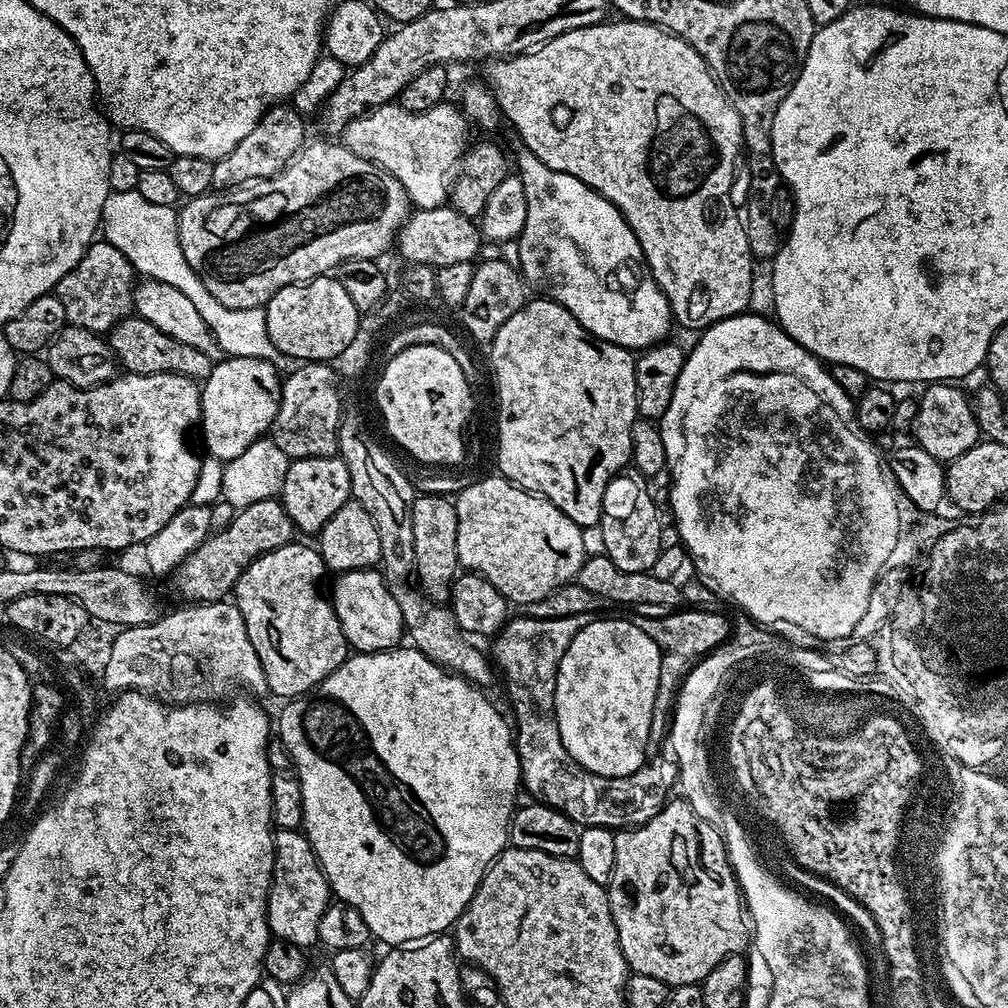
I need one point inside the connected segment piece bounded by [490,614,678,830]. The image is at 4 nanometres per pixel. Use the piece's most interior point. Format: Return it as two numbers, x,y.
527,651

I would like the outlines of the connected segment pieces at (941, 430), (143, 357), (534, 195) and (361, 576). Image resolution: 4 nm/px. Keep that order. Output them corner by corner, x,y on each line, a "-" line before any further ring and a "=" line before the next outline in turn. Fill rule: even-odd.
933,382
923,389
916,405
915,443
934,459
947,462
966,454
975,444
979,444
982,433
976,421
976,409
970,396
952,382
=
135,314
121,320
108,334
108,341
119,365
127,373
177,372
189,376
194,381
202,382
212,372
213,357
202,354
202,350
194,350
194,346
186,346
186,342
170,338
170,334
162,334
162,330
158,330
152,323
=
521,147
519,151
520,153
514,156
514,168
526,190
526,226
518,237
518,245
520,244
518,267
525,281
531,287
533,284
536,288
544,288
543,295
545,297
557,300
563,308
570,310
570,314
574,314
574,318
578,318
580,325
597,340
605,340
629,350
643,350
652,344
667,341
669,339
668,331
674,328
668,299
666,294
662,294
658,282
652,276
651,270
648,269
648,264
642,254
642,246
638,242
634,230
630,230
624,215
609,200
602,198
602,194
598,194
590,186
586,186
586,182
578,182
578,178
574,178
574,174
562,174
558,170
550,170
550,166
543,164
529,148
=
375,567
359,568
339,573
333,580
336,581
332,584
332,592
330,588
332,609
342,626
342,634
346,634
349,649
357,653
387,652
405,639
402,610
398,610
398,602
394,602
394,594
390,594
383,571

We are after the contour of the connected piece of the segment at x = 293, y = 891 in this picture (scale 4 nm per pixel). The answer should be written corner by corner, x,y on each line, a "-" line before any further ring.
279,830
272,841
274,866
268,887
268,930
275,939
308,950
318,941
318,922
322,922
322,914
326,914
333,899
332,888
303,831

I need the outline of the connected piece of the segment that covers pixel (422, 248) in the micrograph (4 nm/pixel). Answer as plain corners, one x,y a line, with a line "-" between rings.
421,208
413,211
407,222
401,226
398,248
399,244
400,256
406,260
404,262
409,265
429,264
439,270
454,266
454,262
475,261
481,255
479,252
482,237
479,223
473,217
459,212
457,208

